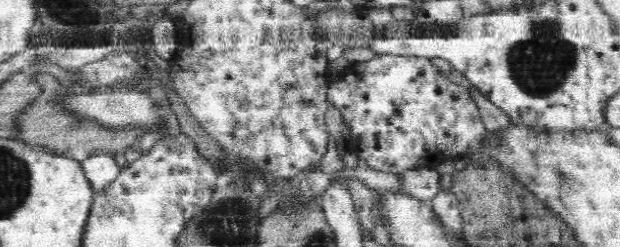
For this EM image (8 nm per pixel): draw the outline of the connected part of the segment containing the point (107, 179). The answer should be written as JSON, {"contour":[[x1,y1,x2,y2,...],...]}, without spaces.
{"contour":[[98,152,88,155,81,161,86,178,92,184,96,192,100,192,118,176,120,167,113,156,106,152]]}

